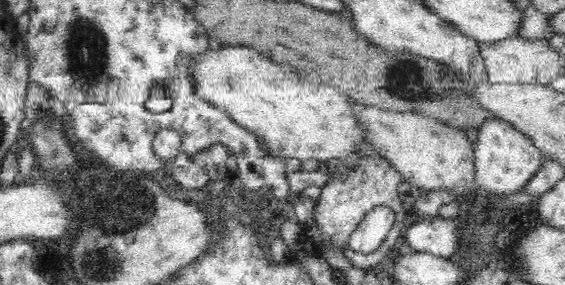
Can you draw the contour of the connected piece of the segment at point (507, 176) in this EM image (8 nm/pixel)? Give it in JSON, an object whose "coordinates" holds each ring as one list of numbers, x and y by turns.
{"coordinates":[[496,119,487,121,478,131,474,144,476,154,477,183,484,193,508,195,523,192,526,184,530,183,540,171,543,164,543,154,531,142,531,138,522,134,510,123]]}

